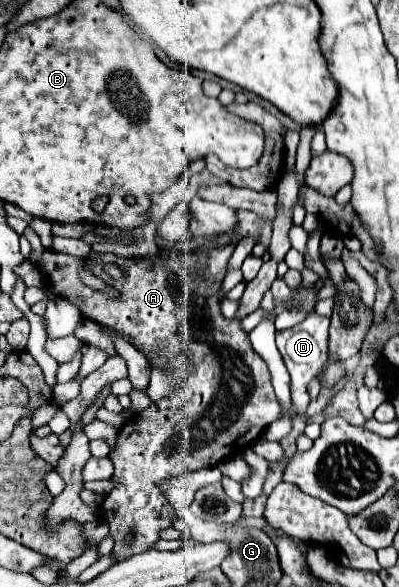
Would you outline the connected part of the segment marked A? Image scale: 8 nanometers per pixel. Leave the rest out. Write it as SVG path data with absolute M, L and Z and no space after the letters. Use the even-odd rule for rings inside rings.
M229 245L211 253L201 251L201 255L197 251L197 257L161 249L155 259L125 261L113 257L103 263L99 263L99 259L89 261L87 265L93 275L121 293L117 301L87 289L77 279L77 267L83 265L81 259L61 253L47 253L47 257L43 253L39 259L41 275L61 299L73 303L95 323L131 335L137 349L141 349L151 363L165 365L167 357L177 353L177 347L181 345L189 349L195 361L195 373L187 379L183 389L169 399L149 405L139 415L135 413L131 421L119 429L117 447L109 455L115 465L115 489L101 505L109 523L109 535L115 537L113 553L117 555L117 561L125 559L127 553L151 549L151 545L159 541L159 531L171 527L175 521L177 513L161 495L157 487L159 481L213 467L227 457L241 453L281 415L281 405L275 399L265 361L253 351L249 335L239 327L239 321L227 321L219 311L223 299L219 289L233 249L235 247ZM105 265L123 269L125 279L119 281L107 275L103 269ZM129 531L135 535L131 543L127 543Z

